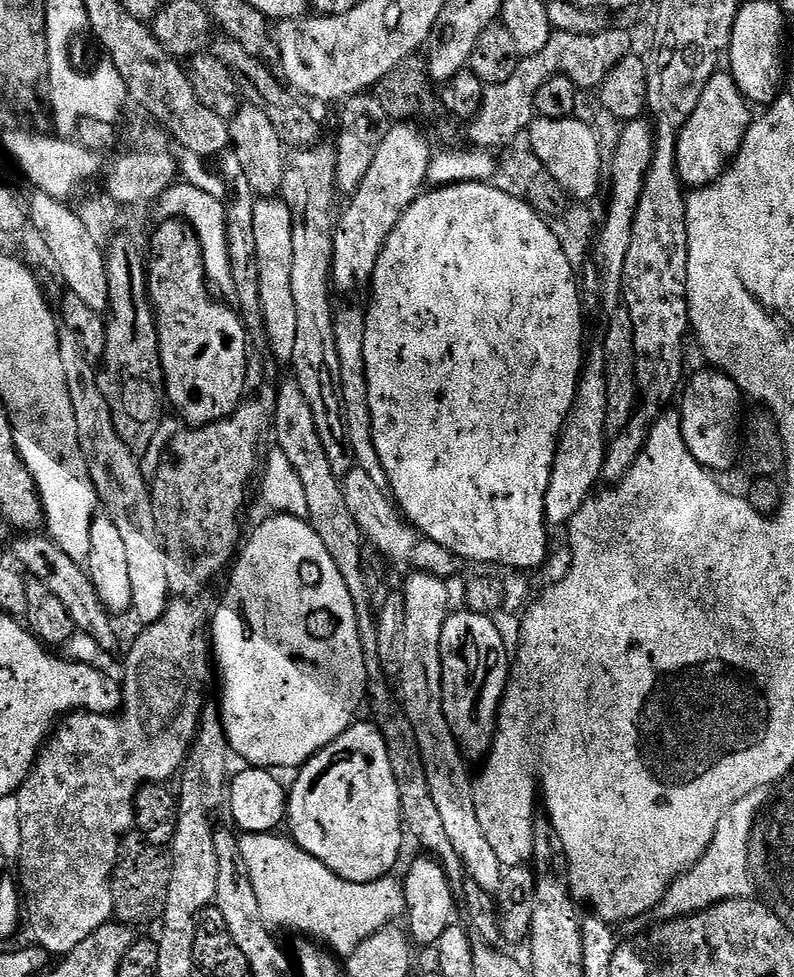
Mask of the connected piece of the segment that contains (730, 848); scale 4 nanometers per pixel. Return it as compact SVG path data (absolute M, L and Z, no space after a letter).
M760 792L746 794L746 798L738 798L734 806L718 822L712 841L708 843L704 853L696 859L695 864L685 868L669 884L654 909L657 921L675 920L678 916L693 916L712 904L720 904L723 900L742 900L753 895L752 875L748 869L748 835L757 812L762 807Z

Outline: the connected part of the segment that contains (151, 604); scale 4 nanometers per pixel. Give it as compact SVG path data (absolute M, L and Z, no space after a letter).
M80 380L67 381L66 391L69 396L69 402L72 404L74 413L75 427L82 432L84 442L80 448L88 455L88 472L92 484L96 486L101 493L108 490L117 492L124 499L124 512L128 521L124 524L124 529L119 529L119 541L124 547L124 553L127 560L127 570L130 574L130 582L132 588L131 611L136 611L136 616L141 620L141 625L147 626L158 622L158 618L162 618L165 609L170 603L170 585L168 583L168 575L166 574L166 566L164 562L164 547L160 544L160 537L156 535L156 523L154 522L154 514L152 513L152 498L150 495L150 484L144 480L144 472L140 469L141 461L126 446L126 442L122 442L122 438L118 438L118 434L112 428L112 420L100 399L100 391L96 389L95 383L88 382L83 384Z

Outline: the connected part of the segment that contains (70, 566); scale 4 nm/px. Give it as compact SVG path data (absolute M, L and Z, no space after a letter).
M28 534L19 537L14 544L14 554L17 560L38 580L48 592L66 608L70 620L74 622L77 631L88 633L95 638L100 650L112 654L119 650L120 640L110 620L106 617L105 605L100 603L100 596L92 586L85 569L77 562L68 558L50 539L40 534Z

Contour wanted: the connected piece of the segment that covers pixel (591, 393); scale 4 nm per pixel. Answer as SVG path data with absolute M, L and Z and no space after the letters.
M585 375L577 385L576 396L573 399L572 406L564 421L564 427L561 429L560 439L557 441L554 462L551 466L551 474L548 479L547 492L544 495L544 515L545 521L549 524L565 525L572 516L581 508L591 495L592 486L596 480L600 480L603 475L604 459L606 451L606 433L607 421L603 417L603 403L605 402L606 392L603 389L603 383L599 375Z

